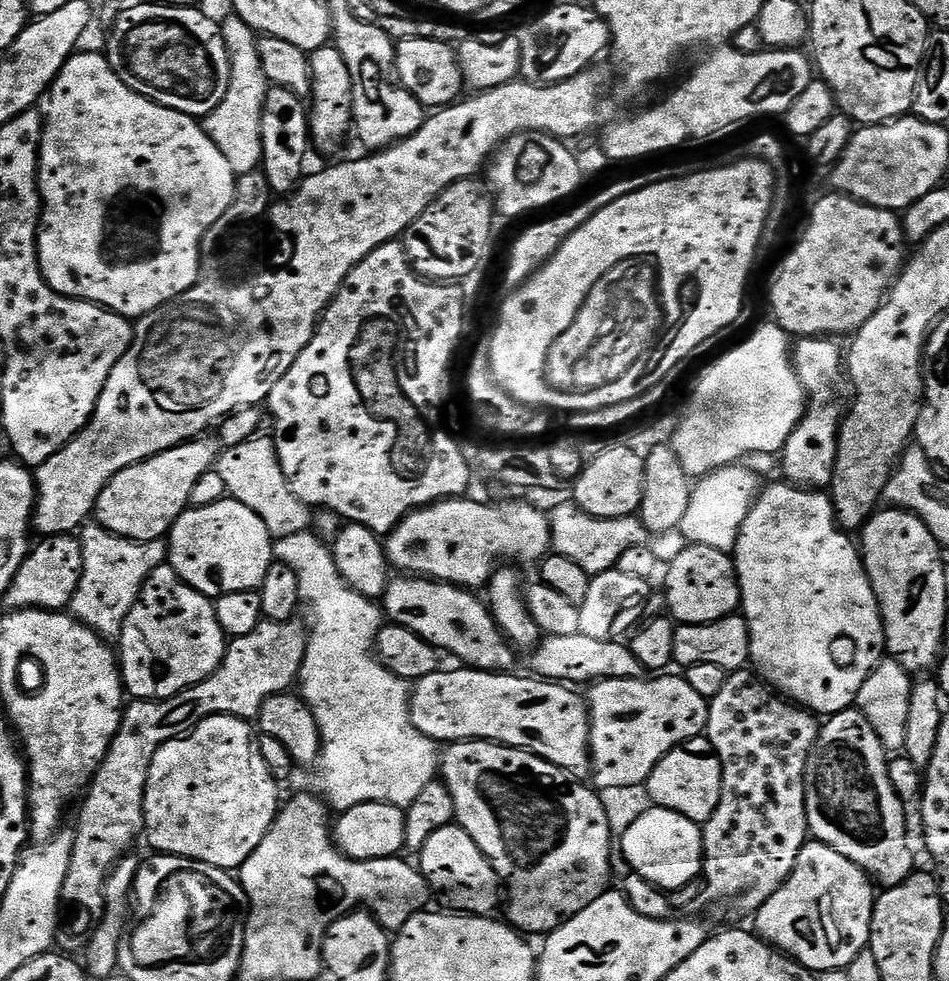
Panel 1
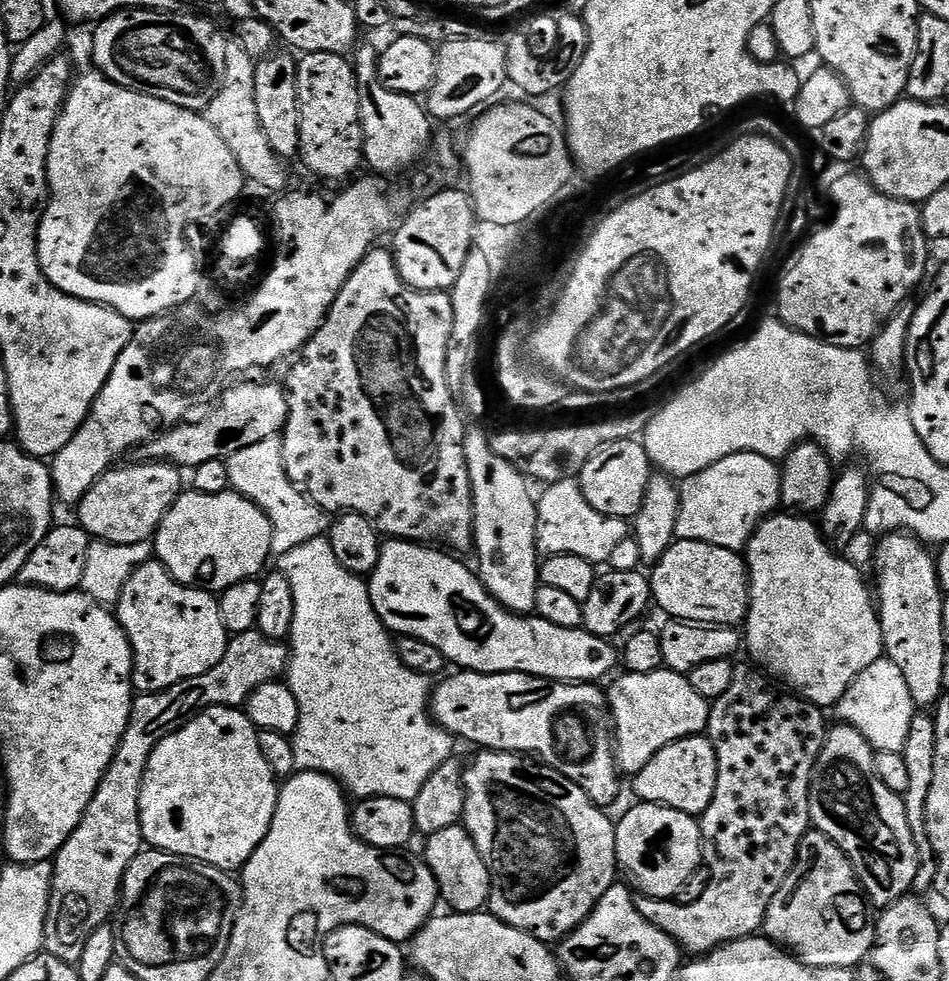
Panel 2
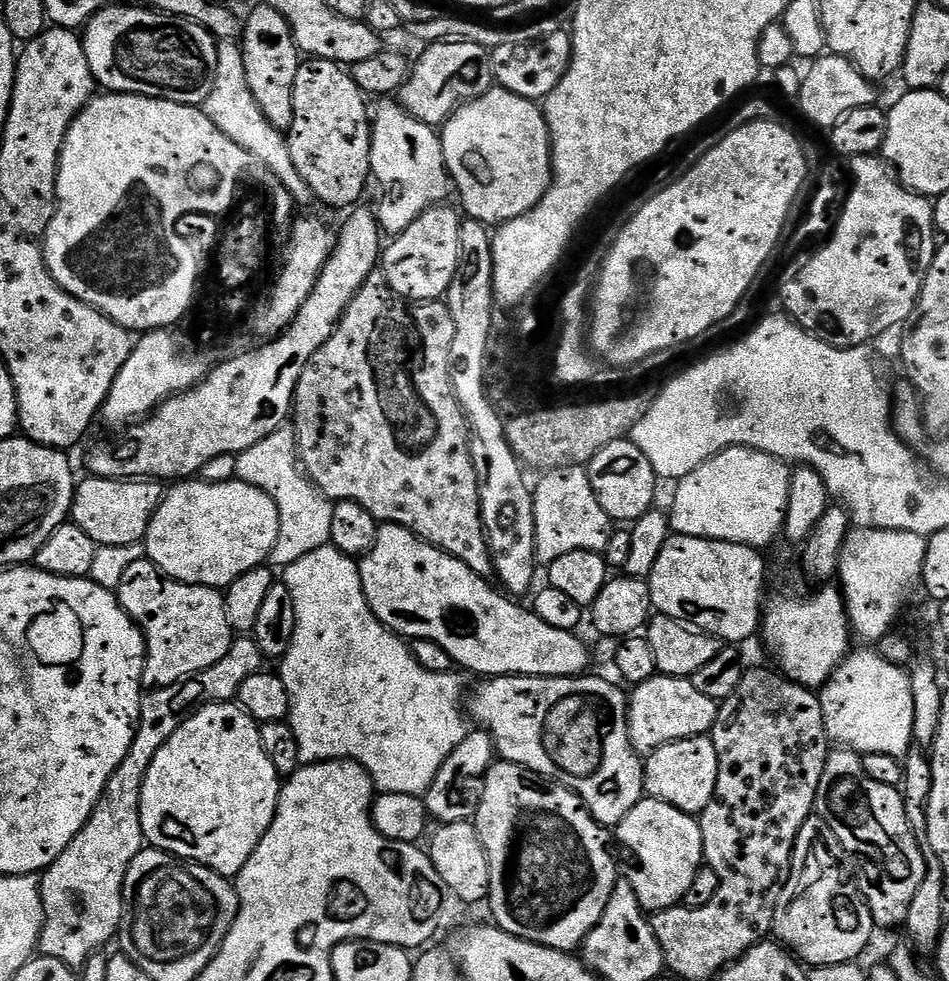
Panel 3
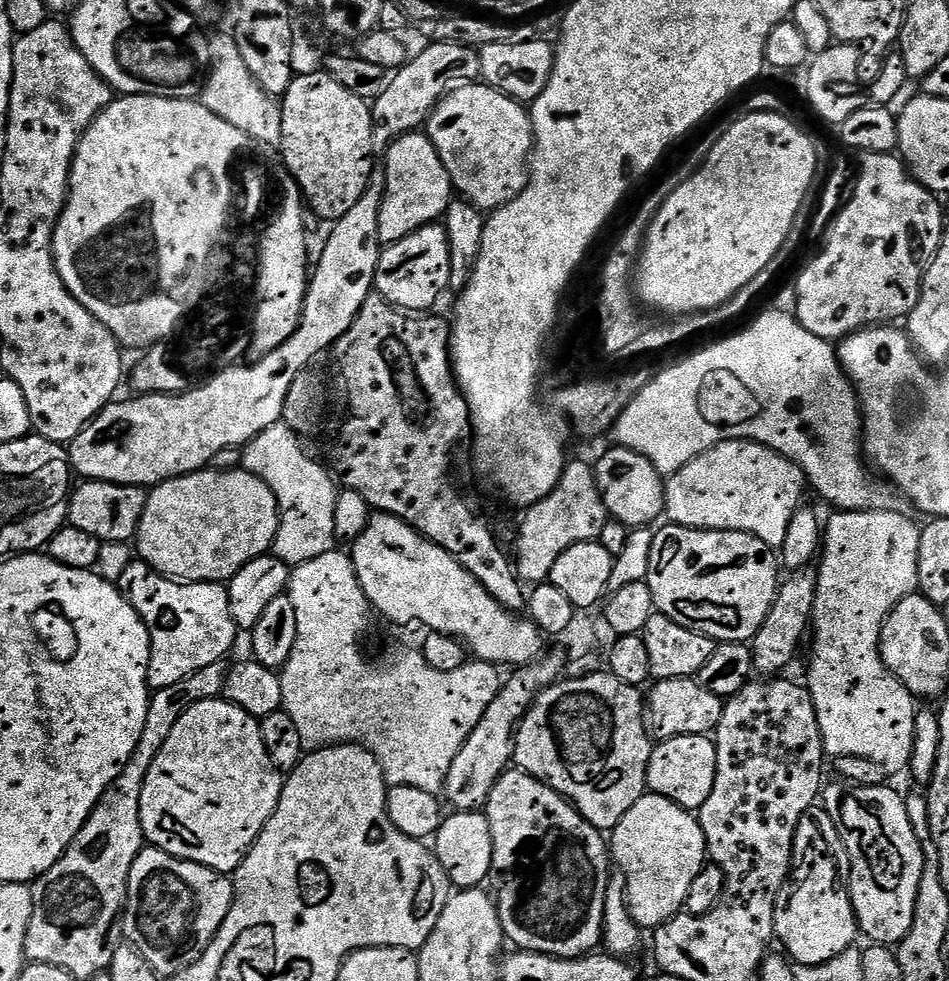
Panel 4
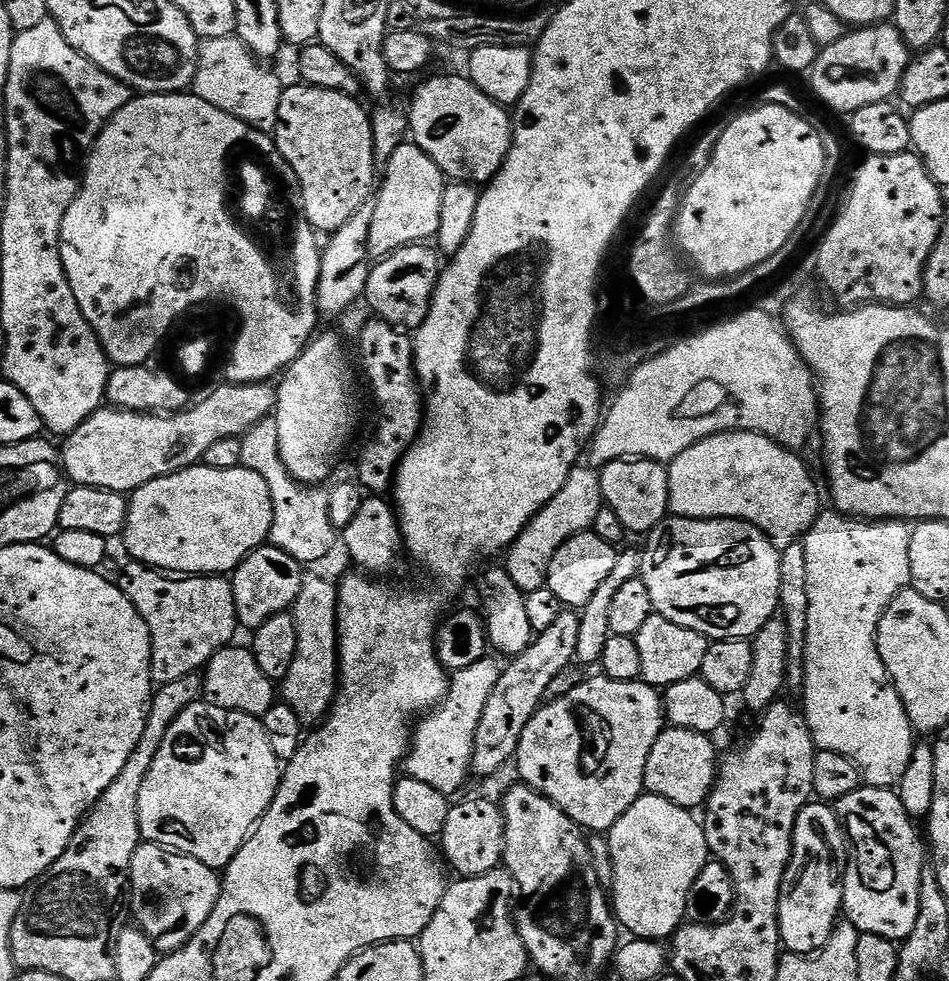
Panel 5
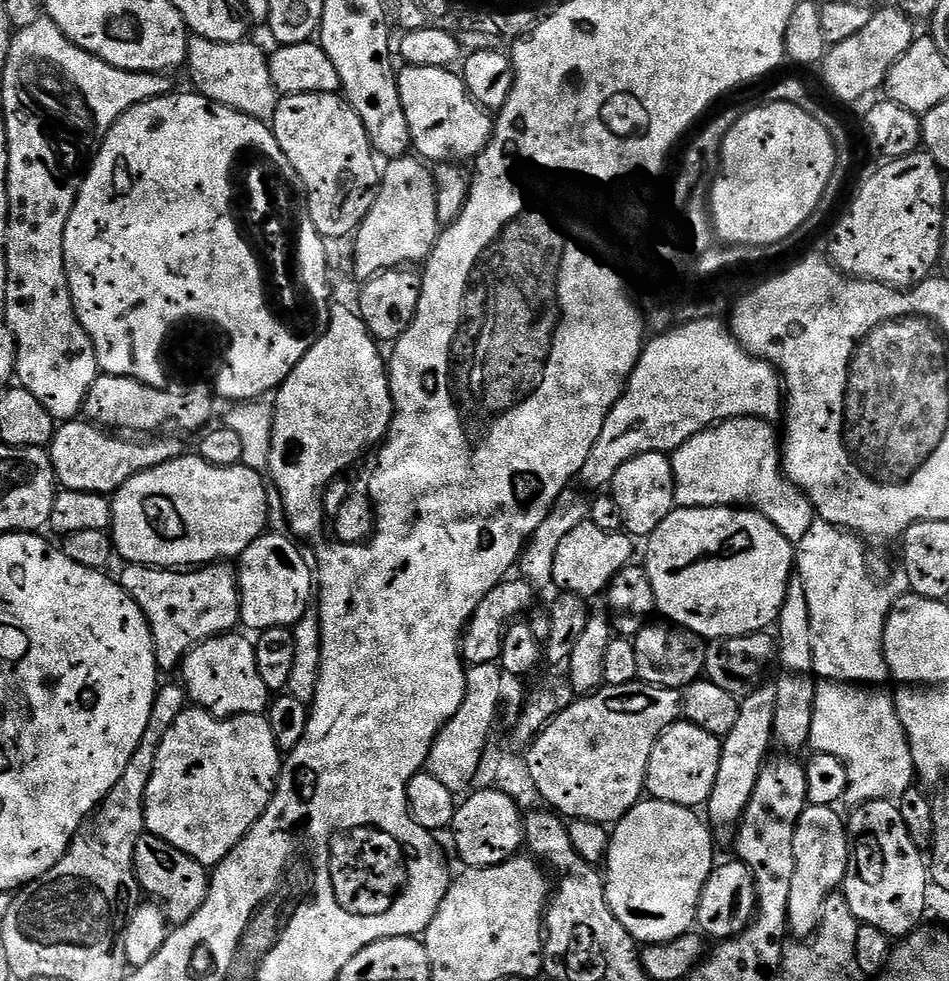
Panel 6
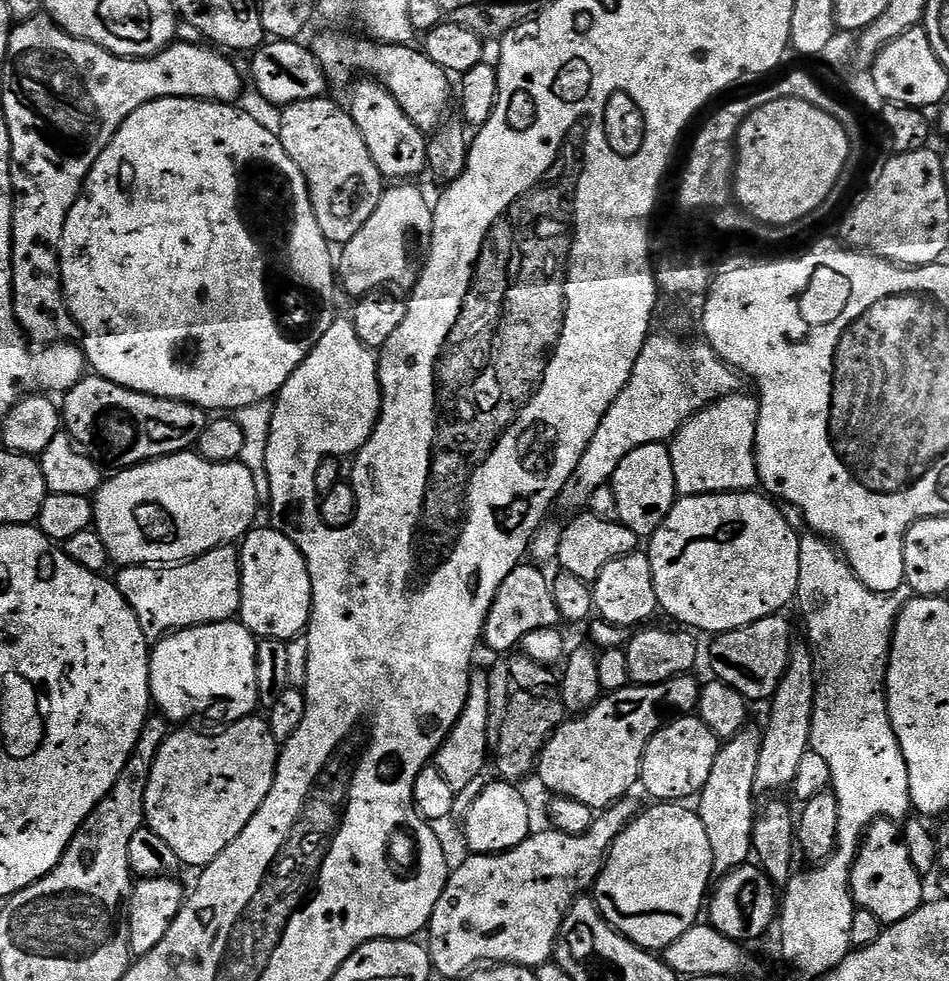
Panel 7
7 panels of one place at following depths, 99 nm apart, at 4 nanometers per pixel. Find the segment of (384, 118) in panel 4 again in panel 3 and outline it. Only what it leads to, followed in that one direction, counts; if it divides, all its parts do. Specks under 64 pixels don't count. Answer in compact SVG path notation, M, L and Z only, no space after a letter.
M446 40L429 44L411 65L408 80L400 87L398 103L418 122L443 125L464 104L486 94L494 86L489 49L465 40Z

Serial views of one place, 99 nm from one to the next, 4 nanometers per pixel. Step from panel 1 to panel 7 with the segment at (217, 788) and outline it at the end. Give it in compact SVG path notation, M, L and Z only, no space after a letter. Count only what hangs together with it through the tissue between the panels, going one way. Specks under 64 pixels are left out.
M253 714L244 717L243 720L237 720L235 724L227 725L217 736L203 736L200 732L176 732L173 731L164 740L163 746L158 750L158 758L152 767L152 773L148 779L146 786L146 798L144 799L144 819L147 827L154 830L154 834L158 834L158 838L162 838L162 842L166 842L166 846L170 846L170 850L174 850L174 854L179 858L181 865L196 868L195 870L203 870L207 864L214 862L214 858L218 858L218 854L222 854L222 850L226 850L226 846L230 846L230 842L234 842L234 838L238 838L238 834L242 834L242 830L246 830L246 822L250 822L250 818L254 818L254 814L258 814L258 806L262 806L262 802L266 802L266 794L270 794L270 786L274 782L274 774L276 773L276 762L280 758L280 748L277 745L274 734L270 734L270 726L267 719L261 718L259 715Z

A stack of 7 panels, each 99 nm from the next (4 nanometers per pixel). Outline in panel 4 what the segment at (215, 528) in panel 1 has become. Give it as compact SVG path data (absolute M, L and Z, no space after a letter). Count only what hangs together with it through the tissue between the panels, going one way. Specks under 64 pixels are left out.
M201 470L157 484L148 492L134 548L139 559L162 576L197 584L227 582L246 562L269 555L279 525L278 502L266 482L243 470Z

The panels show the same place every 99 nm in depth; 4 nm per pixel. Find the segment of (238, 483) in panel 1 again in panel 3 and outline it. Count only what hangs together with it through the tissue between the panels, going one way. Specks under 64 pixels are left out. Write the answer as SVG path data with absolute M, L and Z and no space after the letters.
M295 427L274 430L274 434L262 438L262 442L254 442L250 450L239 453L236 456L236 479L270 494L274 506L278 506L280 533L270 557L277 569L289 568L298 562L298 558L329 544L333 501L321 494L308 479L296 451Z

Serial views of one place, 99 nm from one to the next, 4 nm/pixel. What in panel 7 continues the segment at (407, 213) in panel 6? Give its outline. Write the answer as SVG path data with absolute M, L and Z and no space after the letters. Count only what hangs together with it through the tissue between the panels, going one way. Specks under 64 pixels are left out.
M396 182L385 187L384 197L378 202L374 214L366 218L366 226L350 238L338 252L338 284L359 298L396 284L408 272L408 232L417 232L424 238L432 235L431 203L424 201L424 192L412 182Z

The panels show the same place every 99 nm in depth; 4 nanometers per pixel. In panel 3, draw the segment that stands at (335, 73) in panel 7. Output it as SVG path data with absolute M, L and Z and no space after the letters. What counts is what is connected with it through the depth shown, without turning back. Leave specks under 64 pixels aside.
M493 86L489 92L464 104L449 120L445 120L439 138L455 195L456 192L460 195L459 207L469 220L489 226L510 222L536 208L552 185L552 135L543 107L537 101Z

